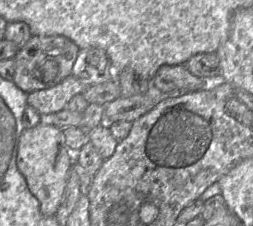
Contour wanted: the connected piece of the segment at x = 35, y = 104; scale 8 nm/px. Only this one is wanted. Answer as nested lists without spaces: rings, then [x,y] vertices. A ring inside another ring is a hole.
[[[69,75],[53,87],[29,93],[27,103],[42,117],[51,117],[65,109],[73,96],[82,94],[88,87],[74,76]]]

